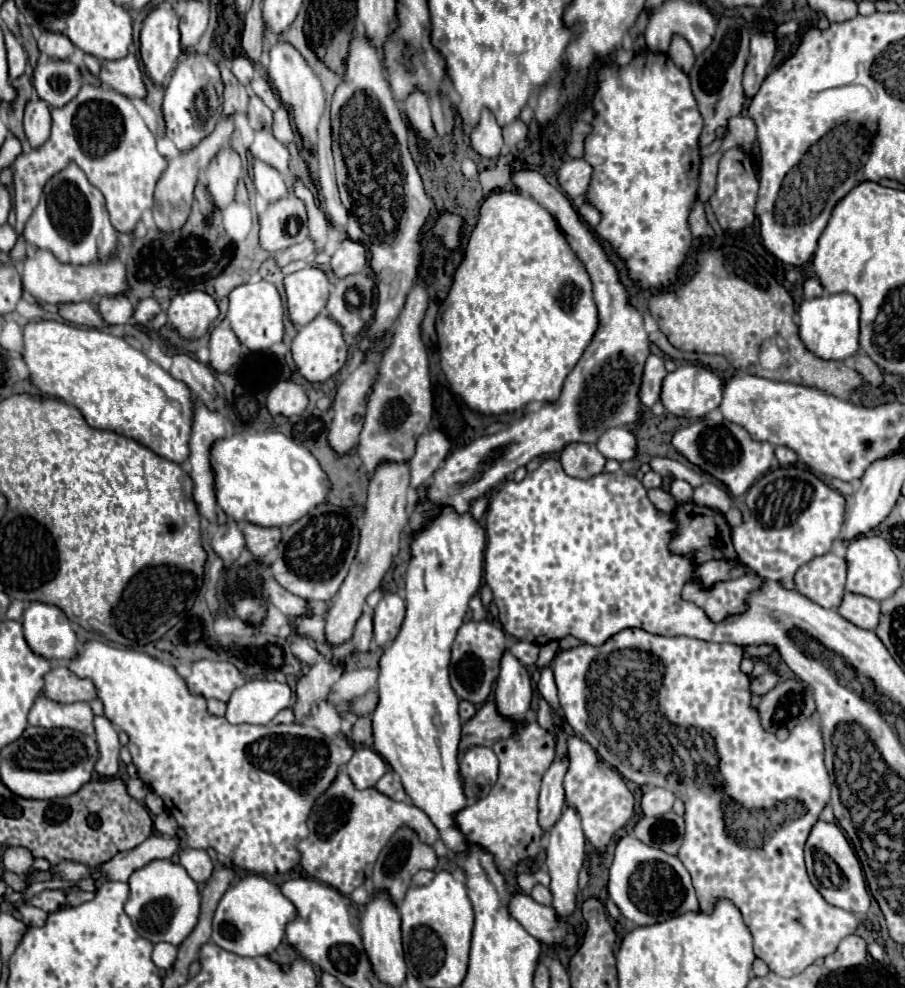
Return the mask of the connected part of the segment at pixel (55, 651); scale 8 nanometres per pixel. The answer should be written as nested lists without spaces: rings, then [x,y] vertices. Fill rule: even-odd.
[[[30,603],[22,615],[24,639],[30,649],[44,659],[76,659],[78,657],[78,639],[70,627],[68,617],[48,603]],[[54,641],[54,645],[50,645]]]

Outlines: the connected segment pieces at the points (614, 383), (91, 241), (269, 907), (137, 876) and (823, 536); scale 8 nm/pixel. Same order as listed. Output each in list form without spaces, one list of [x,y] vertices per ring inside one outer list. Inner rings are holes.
[[[532,169],[512,171],[512,183],[524,195],[536,199],[544,209],[552,213],[560,229],[564,231],[570,247],[584,263],[592,285],[594,285],[594,301],[598,307],[600,325],[584,349],[576,367],[568,373],[562,393],[556,401],[544,403],[540,411],[526,413],[518,423],[472,441],[468,447],[450,453],[444,461],[444,467],[438,469],[428,483],[428,501],[414,505],[408,519],[408,533],[418,531],[432,515],[438,513],[440,505],[452,505],[456,511],[464,513],[470,509],[476,497],[482,497],[490,489],[498,487],[508,475],[512,475],[518,467],[528,465],[534,457],[542,457],[548,453],[560,453],[568,443],[596,443],[596,439],[608,427],[630,425],[638,419],[638,389],[644,369],[644,359],[650,353],[648,333],[644,329],[642,315],[628,305],[628,293],[624,285],[618,281],[616,267],[608,261],[598,237],[584,225],[578,217],[572,201],[552,187],[544,175]]]
[[[70,163],[44,185],[40,203],[26,223],[24,237],[30,245],[46,249],[62,263],[72,265],[106,263],[118,243],[118,235],[112,231],[108,211],[104,207],[104,197],[88,183],[86,175],[80,171],[80,167],[76,167],[76,163]]]
[[[248,875],[236,887],[230,887],[224,893],[214,915],[212,941],[218,947],[242,957],[270,955],[280,945],[284,937],[284,927],[292,921],[292,915],[296,915],[296,909],[280,893],[278,885],[266,881],[264,877]]]
[[[154,859],[130,875],[128,887],[130,897],[124,905],[124,911],[132,919],[136,931],[140,931],[140,935],[144,935],[148,941],[180,945],[196,927],[200,913],[200,891],[196,881],[188,877],[180,863],[170,859]]]
[[[792,465],[792,467],[780,467],[774,471],[768,471],[762,475],[746,493],[746,505],[750,509],[750,521],[744,521],[742,527],[732,529],[732,541],[738,553],[738,559],[744,561],[748,567],[758,571],[764,579],[770,581],[782,581],[788,589],[794,585],[794,573],[804,563],[812,561],[814,557],[820,557],[828,553],[834,545],[834,541],[840,537],[842,523],[844,523],[844,497],[840,491],[828,487],[822,483],[812,471]]]

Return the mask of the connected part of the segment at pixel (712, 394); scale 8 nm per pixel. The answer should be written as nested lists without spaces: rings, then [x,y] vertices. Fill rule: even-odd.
[[[702,365],[676,367],[672,373],[666,373],[662,381],[660,401],[666,407],[666,411],[676,417],[688,417],[688,419],[704,417],[706,413],[714,411],[720,405],[720,399],[722,399],[722,379]]]

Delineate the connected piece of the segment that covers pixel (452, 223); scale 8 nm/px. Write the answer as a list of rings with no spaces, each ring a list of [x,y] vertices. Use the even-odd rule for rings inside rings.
[[[442,213],[432,231],[438,235],[438,239],[444,247],[456,249],[460,243],[460,227],[462,227],[462,219],[458,215]]]

